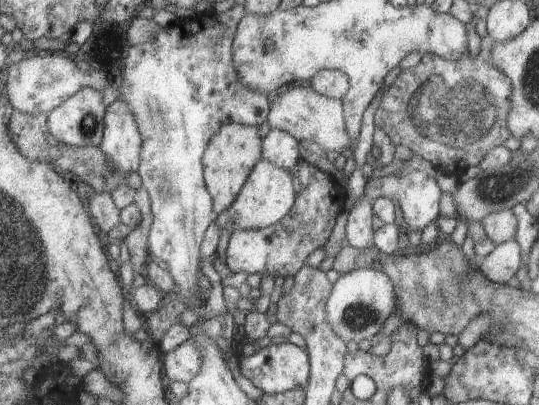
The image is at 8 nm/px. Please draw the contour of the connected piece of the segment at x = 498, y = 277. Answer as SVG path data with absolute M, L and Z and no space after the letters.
M515 239L498 244L486 257L479 259L476 269L490 281L507 284L522 263L520 246Z

